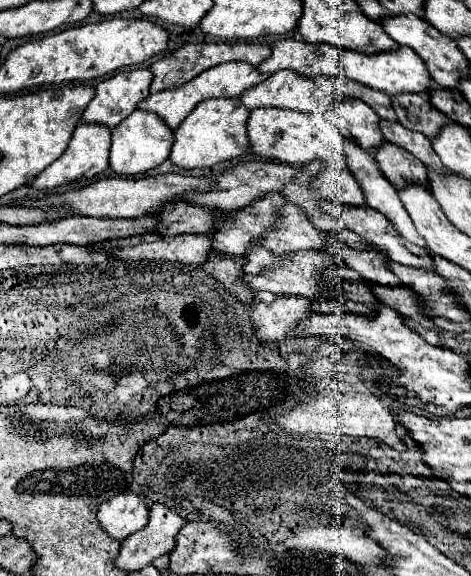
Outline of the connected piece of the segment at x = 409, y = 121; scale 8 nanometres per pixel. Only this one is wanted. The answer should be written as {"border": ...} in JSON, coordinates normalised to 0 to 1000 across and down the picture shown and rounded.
{"border":[[[847,163],[834,167],[830,177],[847,215],[911,240],[919,240],[936,219],[953,212],[953,205],[911,177],[907,163]]]}

